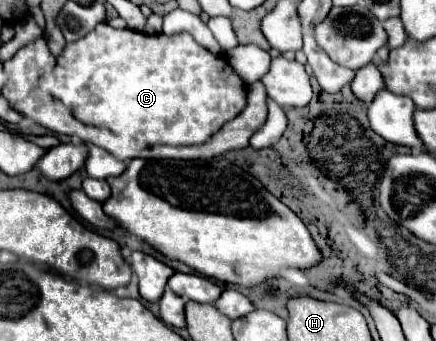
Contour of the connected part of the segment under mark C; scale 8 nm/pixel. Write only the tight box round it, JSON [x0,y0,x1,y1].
[40,23,246,145]

